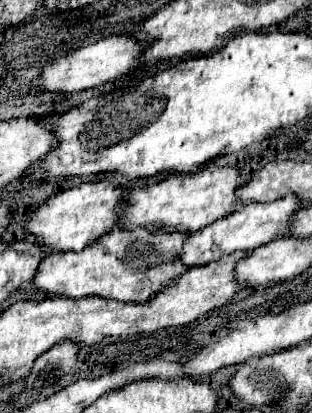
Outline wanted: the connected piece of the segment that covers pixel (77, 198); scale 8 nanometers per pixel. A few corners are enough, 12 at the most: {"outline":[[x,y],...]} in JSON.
{"outline":[[123,188],[57,192],[25,220],[55,252],[83,250],[115,226]]}

